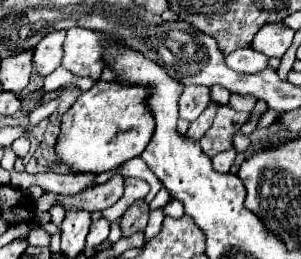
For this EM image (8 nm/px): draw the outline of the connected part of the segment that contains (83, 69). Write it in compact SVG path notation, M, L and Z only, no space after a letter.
M71 27L63 43L61 67L69 69L73 75L93 77L97 81L105 67L105 63L101 63L101 47L97 47L97 33L83 27Z

